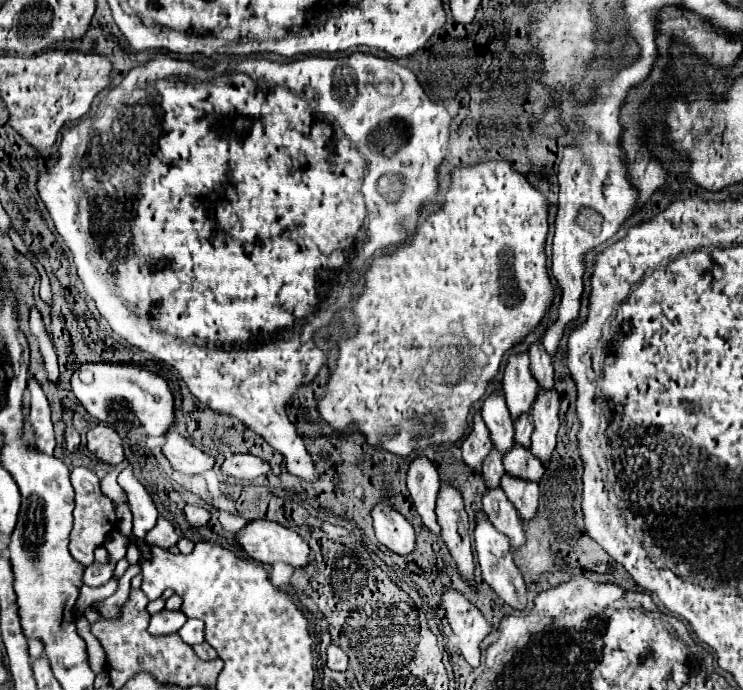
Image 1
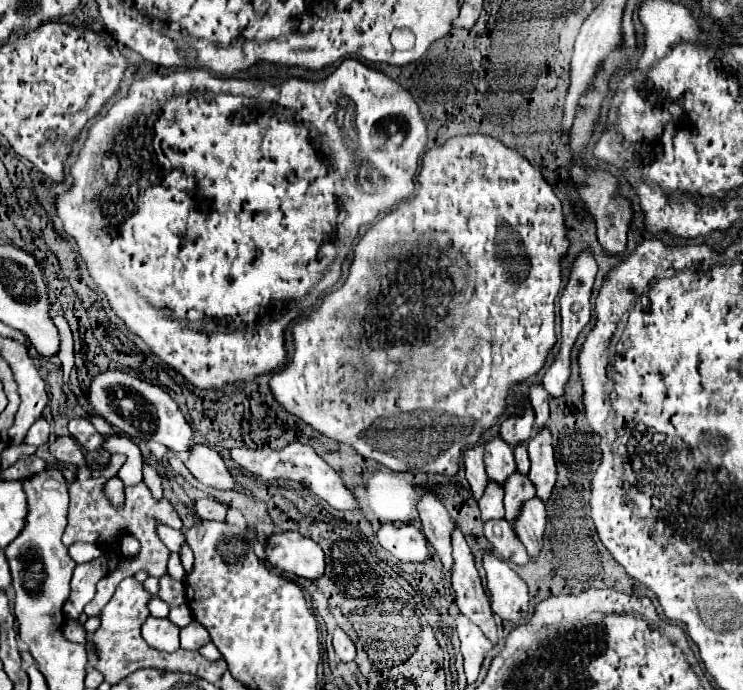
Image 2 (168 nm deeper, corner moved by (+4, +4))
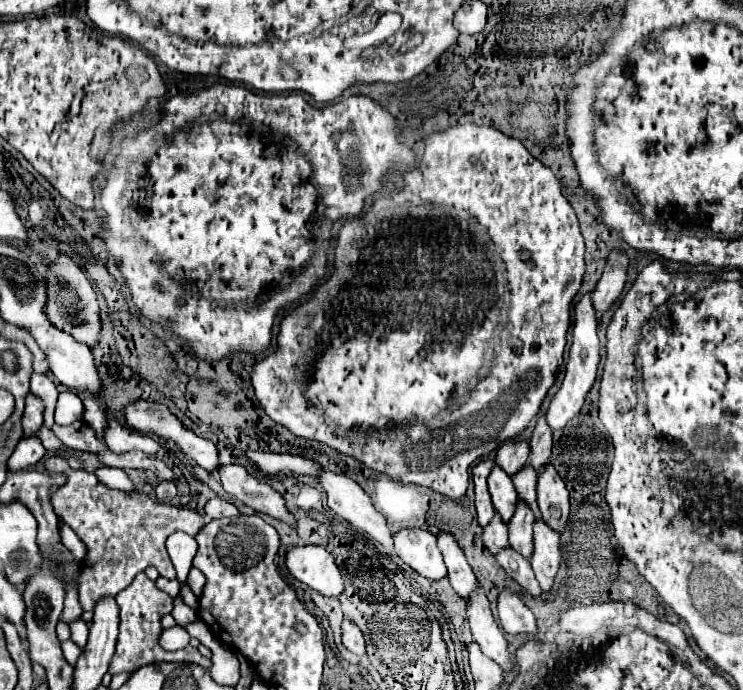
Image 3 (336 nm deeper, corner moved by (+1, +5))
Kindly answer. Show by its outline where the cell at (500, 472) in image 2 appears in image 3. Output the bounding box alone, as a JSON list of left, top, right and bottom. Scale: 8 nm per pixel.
[487,465,517,523]

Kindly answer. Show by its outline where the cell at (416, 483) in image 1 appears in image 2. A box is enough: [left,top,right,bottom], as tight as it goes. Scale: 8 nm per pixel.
[418,492,454,572]

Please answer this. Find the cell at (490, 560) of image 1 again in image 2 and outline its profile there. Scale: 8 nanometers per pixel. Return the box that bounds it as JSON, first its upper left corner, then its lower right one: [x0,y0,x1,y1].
[484,552,528,622]

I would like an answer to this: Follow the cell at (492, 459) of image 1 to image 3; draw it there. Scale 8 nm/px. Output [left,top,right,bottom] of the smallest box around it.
[483,511,509,555]

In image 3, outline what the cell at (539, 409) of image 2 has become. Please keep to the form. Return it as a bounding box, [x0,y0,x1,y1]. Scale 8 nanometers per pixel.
[531,415,551,471]

